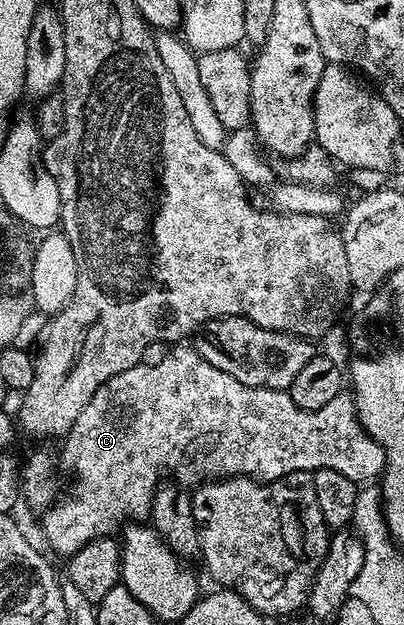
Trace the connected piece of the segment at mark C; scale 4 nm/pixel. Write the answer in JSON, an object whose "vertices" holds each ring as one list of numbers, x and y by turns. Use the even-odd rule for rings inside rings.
{"vertices":[[175,347,172,349,175,350,168,357,161,358,156,365,140,363,134,365,129,371,105,382,89,404,83,408,77,423,67,434,65,438,67,446,64,447,63,453,68,471,75,476,75,498,64,509,52,508,46,514,48,517,43,521,43,533,47,536,48,543,57,552,72,555,81,551,90,541,96,541,98,537,110,537,118,534,119,524,122,521,143,521,146,517,148,520,153,513,155,493,164,484,165,479,174,479,183,487,199,487,208,481,229,477,245,477,260,483,270,483,284,480,292,475,311,475,316,469,341,471,341,475,345,475,345,479,356,483,371,483,382,478,383,471,387,468,387,455,383,448,363,429,363,424,359,422,359,413,355,410,355,398,350,392,339,393,337,399,333,399,333,403,327,403,325,407,320,409,302,409,297,407,297,403,293,403,290,392,281,389,258,389,257,387,249,387,245,383,237,383,237,379,233,379,233,375,225,375,225,371,217,371,217,367,213,367,213,363,201,359,201,355,194,347]]}

